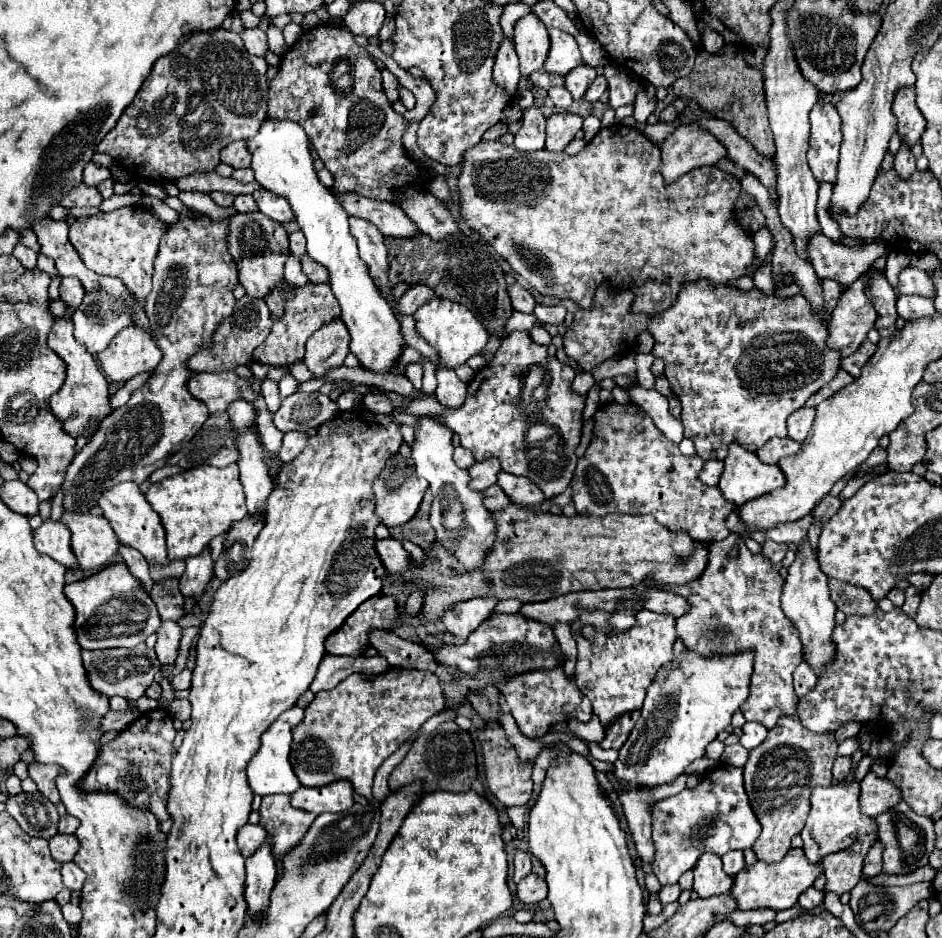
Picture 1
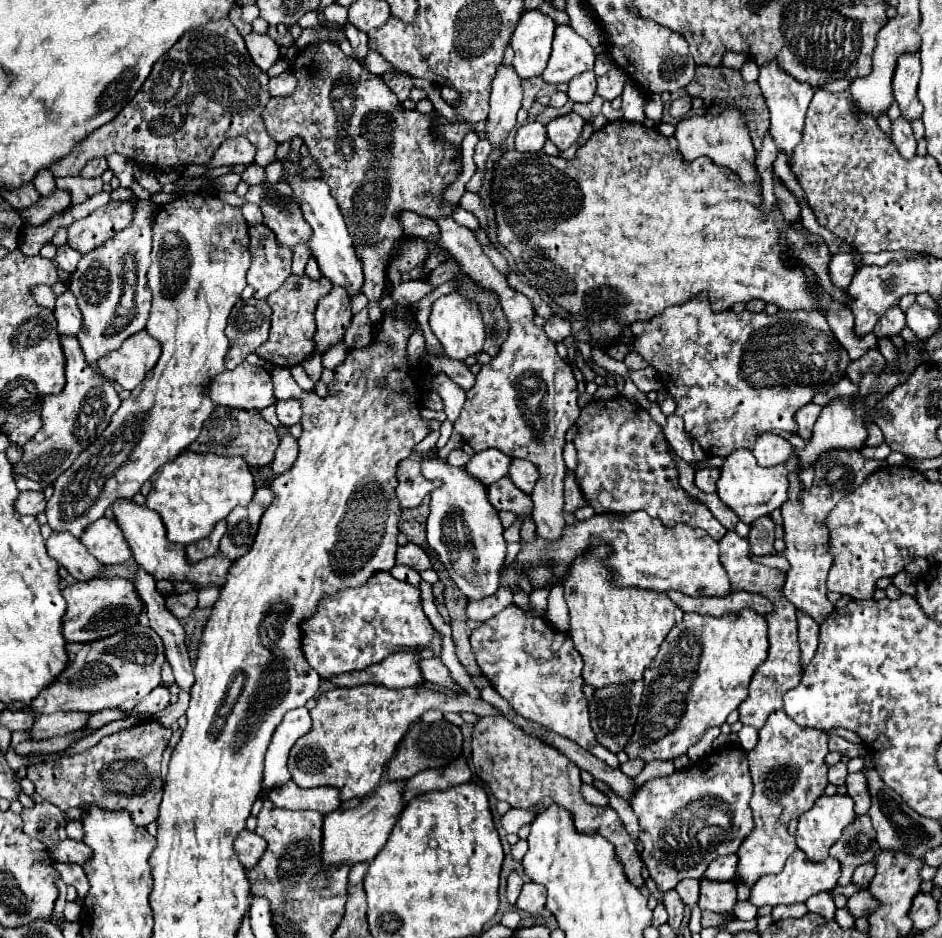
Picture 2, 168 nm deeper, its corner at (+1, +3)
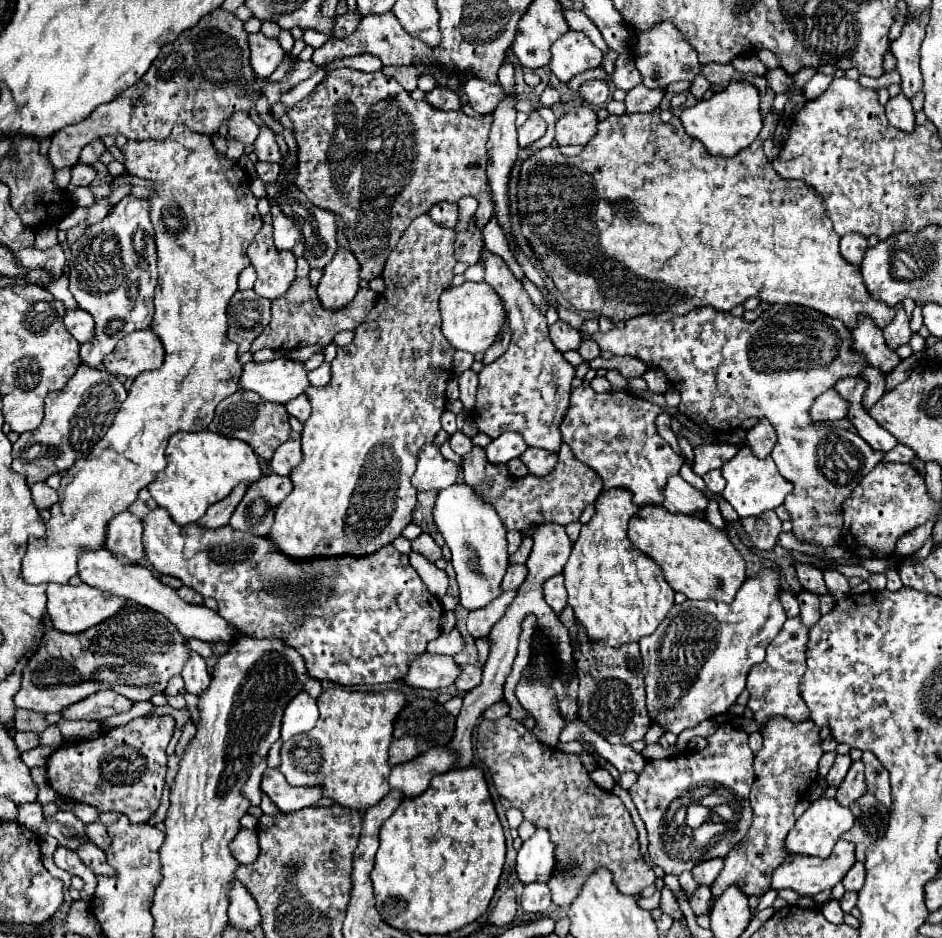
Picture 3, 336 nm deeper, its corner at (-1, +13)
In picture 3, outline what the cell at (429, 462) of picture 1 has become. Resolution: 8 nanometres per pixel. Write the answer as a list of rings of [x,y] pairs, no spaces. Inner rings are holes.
[[[455,483],[437,493],[433,507],[433,521],[443,535],[445,543],[453,555],[453,569],[457,573],[457,583],[461,591],[461,605],[469,611],[481,609],[501,595],[501,581],[507,571],[507,529],[499,519],[497,511],[479,499],[473,487],[465,483]]]

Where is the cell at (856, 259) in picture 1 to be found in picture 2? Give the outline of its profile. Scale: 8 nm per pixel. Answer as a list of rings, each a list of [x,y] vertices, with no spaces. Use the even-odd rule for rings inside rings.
[[[775,179],[775,197],[777,197],[777,203],[781,205],[781,211],[785,215],[785,219],[789,221],[799,221],[801,213],[799,213],[799,205],[797,205],[797,199],[793,197],[791,191],[787,191],[785,185],[781,185],[777,179]]]

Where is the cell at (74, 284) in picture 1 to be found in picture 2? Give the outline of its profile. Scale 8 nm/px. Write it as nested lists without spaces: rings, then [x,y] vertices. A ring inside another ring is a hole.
[[[65,291],[63,295],[57,297],[57,305],[55,305],[55,317],[57,317],[57,331],[59,335],[73,335],[77,337],[77,333],[81,331],[81,311],[77,307],[75,297]]]

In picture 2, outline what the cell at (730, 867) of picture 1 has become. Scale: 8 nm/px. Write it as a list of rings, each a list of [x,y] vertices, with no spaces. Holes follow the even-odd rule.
[[[725,855],[717,857],[705,871],[705,879],[709,881],[731,881],[733,869],[737,869],[737,855]]]

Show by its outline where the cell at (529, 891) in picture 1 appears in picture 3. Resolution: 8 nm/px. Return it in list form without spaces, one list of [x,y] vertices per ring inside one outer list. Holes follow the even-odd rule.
[[[529,883],[521,895],[521,907],[527,913],[543,913],[551,905],[549,887],[543,883]]]

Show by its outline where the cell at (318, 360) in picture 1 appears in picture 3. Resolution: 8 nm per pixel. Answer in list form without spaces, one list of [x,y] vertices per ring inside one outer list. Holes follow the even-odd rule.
[[[337,249],[335,257],[323,269],[323,277],[317,285],[317,295],[323,307],[339,311],[349,305],[359,291],[359,263],[351,251]]]

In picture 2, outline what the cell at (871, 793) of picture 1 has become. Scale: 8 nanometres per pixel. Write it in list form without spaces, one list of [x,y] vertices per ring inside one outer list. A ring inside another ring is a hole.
[[[851,773],[847,775],[847,795],[855,801],[855,813],[857,815],[865,815],[869,811],[869,793],[867,793],[867,781],[865,781],[865,773]]]

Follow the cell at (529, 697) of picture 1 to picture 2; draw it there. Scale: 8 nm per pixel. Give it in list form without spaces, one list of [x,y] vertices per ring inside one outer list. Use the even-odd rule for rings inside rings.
[[[509,605],[485,621],[479,629],[471,633],[471,647],[477,655],[477,663],[485,677],[495,683],[497,693],[523,717],[553,729],[555,733],[571,739],[597,759],[605,761],[609,767],[619,769],[617,755],[609,753],[593,737],[589,725],[587,699],[583,695],[583,659],[575,651],[569,635],[549,629],[549,623],[539,617],[529,617],[517,605]]]

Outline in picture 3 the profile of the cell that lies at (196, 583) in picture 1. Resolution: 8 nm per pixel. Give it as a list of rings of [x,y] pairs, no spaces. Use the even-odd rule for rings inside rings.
[[[241,483],[239,487],[235,487],[235,491],[227,499],[223,499],[223,503],[215,503],[215,507],[209,507],[207,515],[203,515],[203,519],[199,519],[197,525],[203,527],[203,529],[219,529],[219,527],[227,525],[231,513],[239,505],[239,501],[245,495],[245,491],[247,491],[245,483]]]

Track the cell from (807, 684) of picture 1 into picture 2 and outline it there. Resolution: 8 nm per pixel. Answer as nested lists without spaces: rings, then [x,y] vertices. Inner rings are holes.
[[[797,611],[797,631],[799,631],[799,643],[801,643],[801,665],[805,667],[813,659],[813,653],[817,651],[819,623],[813,621],[811,615]]]

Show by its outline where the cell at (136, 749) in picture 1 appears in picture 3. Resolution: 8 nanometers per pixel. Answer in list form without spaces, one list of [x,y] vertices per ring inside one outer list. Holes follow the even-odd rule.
[[[171,715],[163,717],[137,717],[127,725],[113,727],[93,741],[69,741],[69,745],[59,747],[47,761],[47,783],[57,795],[71,801],[87,803],[99,811],[125,813],[131,823],[147,823],[161,801],[161,791],[167,771],[167,745],[175,729],[175,719]]]

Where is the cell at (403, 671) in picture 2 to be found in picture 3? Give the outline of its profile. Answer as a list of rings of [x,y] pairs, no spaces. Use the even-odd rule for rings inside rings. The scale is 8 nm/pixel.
[[[425,651],[423,655],[415,655],[411,659],[411,667],[407,669],[407,675],[403,681],[411,687],[423,687],[423,689],[445,689],[451,687],[453,681],[459,675],[459,667],[449,655],[433,655]]]

